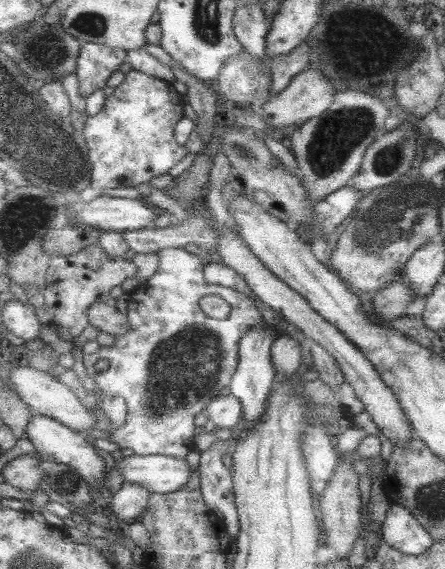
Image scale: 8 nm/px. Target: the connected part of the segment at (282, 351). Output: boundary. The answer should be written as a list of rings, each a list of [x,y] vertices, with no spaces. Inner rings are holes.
[[[279,333],[269,349],[269,361],[273,367],[275,377],[277,375],[293,375],[295,371],[301,371],[301,349],[295,337]]]

